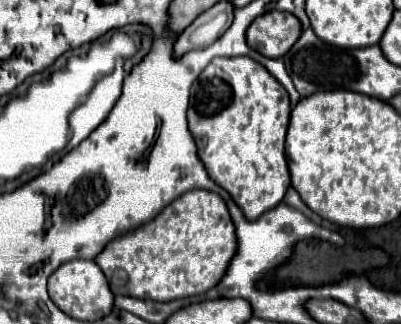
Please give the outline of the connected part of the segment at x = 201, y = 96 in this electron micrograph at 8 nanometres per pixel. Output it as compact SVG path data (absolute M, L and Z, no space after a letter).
M248 56L214 58L192 86L188 124L210 178L226 188L244 216L254 220L276 208L290 188L284 138L290 98L268 70Z

